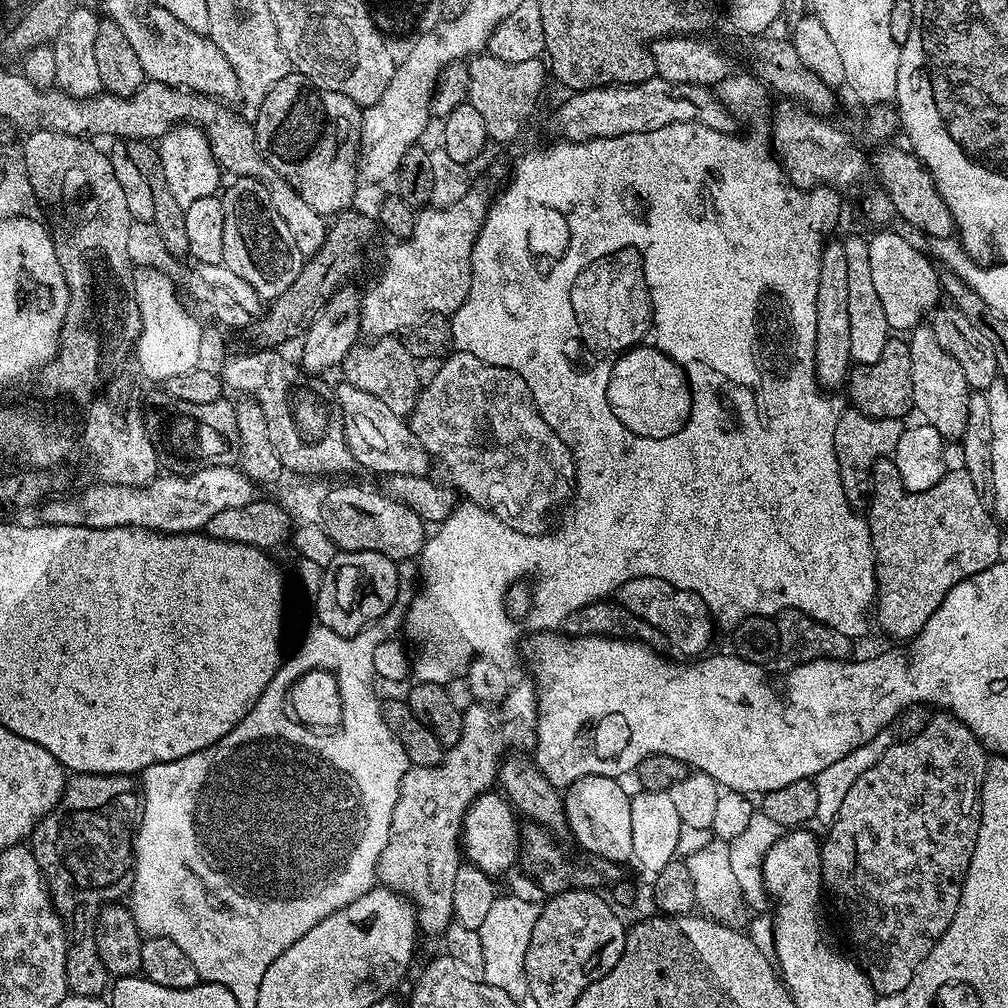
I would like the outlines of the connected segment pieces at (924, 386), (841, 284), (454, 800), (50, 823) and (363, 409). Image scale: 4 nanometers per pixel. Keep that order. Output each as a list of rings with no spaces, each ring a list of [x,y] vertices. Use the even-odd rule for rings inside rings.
[[[917,326],[911,329],[906,340],[910,350],[910,382],[912,383],[912,402],[915,411],[920,411],[923,423],[934,426],[945,441],[956,442],[963,437],[968,417],[968,397],[970,389],[962,366],[942,350],[934,330],[930,326]]]
[[[829,239],[822,250],[822,270],[818,274],[818,330],[816,331],[816,379],[825,389],[833,390],[845,383],[853,363],[850,354],[850,293],[846,250],[843,243]]]
[[[531,679],[520,680],[511,685],[508,690],[508,697],[500,701],[495,707],[479,702],[469,703],[469,708],[463,709],[462,715],[464,718],[464,725],[462,726],[462,734],[458,738],[458,742],[453,748],[447,749],[444,753],[444,759],[441,760],[438,766],[426,766],[425,768],[418,768],[415,766],[409,767],[408,772],[402,778],[402,786],[398,794],[398,802],[394,806],[394,818],[390,826],[390,838],[386,842],[386,850],[382,850],[382,858],[376,867],[376,874],[379,883],[385,888],[391,888],[393,892],[399,892],[406,900],[411,900],[412,907],[418,913],[418,928],[421,933],[424,932],[428,936],[436,936],[436,938],[443,937],[445,930],[448,929],[449,924],[453,923],[454,917],[452,911],[454,910],[454,878],[458,874],[460,865],[462,863],[462,833],[464,830],[464,815],[468,812],[468,807],[475,802],[478,797],[489,791],[497,783],[498,773],[500,770],[500,761],[502,757],[509,750],[515,750],[520,754],[528,754],[536,747],[536,685]]]
[[[78,772],[67,777],[64,785],[64,793],[60,800],[50,809],[44,819],[36,825],[36,831],[30,837],[30,847],[34,858],[38,862],[40,872],[44,875],[44,883],[48,886],[48,893],[52,895],[52,905],[61,914],[72,912],[75,908],[93,908],[99,910],[106,904],[115,904],[123,901],[131,893],[134,879],[134,831],[140,822],[140,815],[144,813],[142,792],[131,775],[128,774],[102,774],[101,772]]]
[[[347,382],[341,383],[341,388],[336,392],[336,400],[344,421],[344,438],[348,441],[350,450],[356,453],[356,462],[361,469],[364,467],[372,472],[385,472],[385,477],[388,478],[398,475],[429,475],[429,454],[412,433],[412,427],[405,417],[394,414],[385,402]]]

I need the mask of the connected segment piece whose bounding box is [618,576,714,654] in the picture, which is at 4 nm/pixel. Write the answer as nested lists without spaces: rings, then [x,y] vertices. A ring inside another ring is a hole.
[[[643,576],[626,582],[618,590],[618,603],[634,613],[639,620],[648,620],[650,626],[660,631],[665,641],[669,640],[676,647],[677,653],[683,654],[687,648],[693,648],[697,654],[703,653],[704,647],[712,640],[714,621],[707,606],[700,601],[700,597],[676,588],[662,578]]]

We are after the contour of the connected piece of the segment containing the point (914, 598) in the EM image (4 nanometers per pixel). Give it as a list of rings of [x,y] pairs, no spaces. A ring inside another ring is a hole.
[[[885,458],[872,467],[872,483],[870,485],[870,497],[872,496],[872,509],[866,512],[868,521],[868,529],[872,535],[872,549],[876,555],[876,595],[874,597],[874,624],[881,628],[888,636],[893,636],[896,640],[911,641],[913,636],[917,636],[922,630],[922,626],[926,626],[926,622],[930,618],[930,614],[934,614],[934,610],[938,610],[938,606],[942,606],[942,598],[946,598],[946,594],[950,594],[950,590],[958,582],[962,582],[966,578],[970,578],[974,574],[978,574],[982,570],[989,568],[991,564],[995,564],[1001,559],[1000,552],[1000,528],[1001,525],[994,519],[993,513],[990,511],[989,505],[986,503],[985,497],[978,494],[978,490],[974,490],[974,482],[970,482],[970,474],[965,472],[963,467],[956,466],[956,469],[945,471],[944,477],[940,482],[925,492],[907,492],[904,489],[902,478],[898,474],[898,466],[891,458]]]

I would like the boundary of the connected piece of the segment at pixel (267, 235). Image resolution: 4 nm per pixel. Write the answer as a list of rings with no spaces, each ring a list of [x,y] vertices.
[[[247,178],[237,179],[236,184],[228,188],[228,193],[223,193],[224,221],[222,222],[222,254],[223,265],[229,267],[239,278],[248,282],[257,291],[260,299],[269,302],[275,296],[283,297],[290,290],[290,286],[298,278],[302,270],[305,257],[298,250],[294,238],[290,234],[290,226],[282,222],[278,210],[274,210],[272,200],[268,197],[268,189],[259,180]]]

